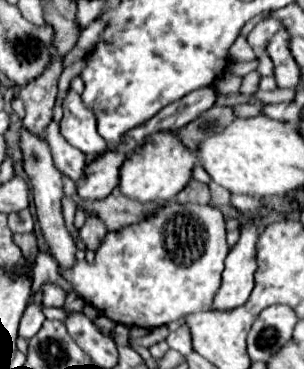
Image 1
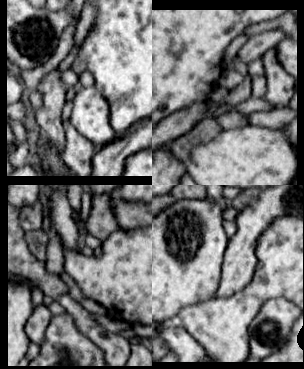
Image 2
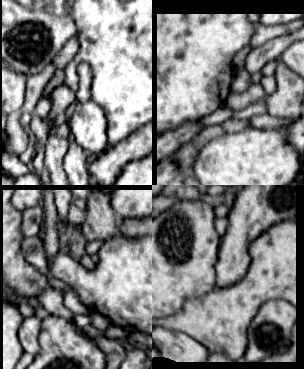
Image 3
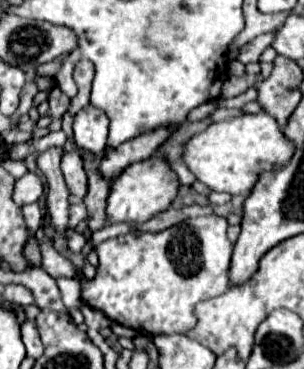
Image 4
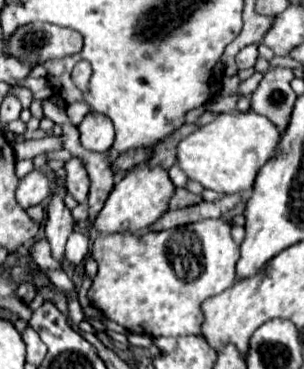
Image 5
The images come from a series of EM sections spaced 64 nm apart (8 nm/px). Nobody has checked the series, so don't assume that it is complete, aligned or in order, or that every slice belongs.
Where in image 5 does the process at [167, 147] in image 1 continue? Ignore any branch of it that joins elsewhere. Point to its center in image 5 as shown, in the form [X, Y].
[138, 200]

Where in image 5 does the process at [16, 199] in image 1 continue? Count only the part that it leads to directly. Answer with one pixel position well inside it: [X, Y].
[32, 191]

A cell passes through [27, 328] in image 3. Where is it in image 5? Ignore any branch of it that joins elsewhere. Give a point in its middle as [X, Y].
[35, 351]

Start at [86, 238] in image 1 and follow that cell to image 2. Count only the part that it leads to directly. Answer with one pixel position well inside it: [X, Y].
[102, 221]

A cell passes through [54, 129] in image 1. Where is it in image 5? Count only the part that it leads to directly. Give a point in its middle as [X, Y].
[77, 184]

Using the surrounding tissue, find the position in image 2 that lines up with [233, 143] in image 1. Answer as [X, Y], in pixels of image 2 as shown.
[226, 152]

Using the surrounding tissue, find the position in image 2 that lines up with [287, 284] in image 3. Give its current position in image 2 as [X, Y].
[292, 284]

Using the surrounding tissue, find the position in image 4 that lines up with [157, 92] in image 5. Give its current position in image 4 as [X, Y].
[156, 91]

